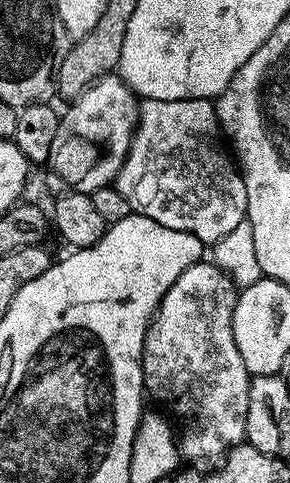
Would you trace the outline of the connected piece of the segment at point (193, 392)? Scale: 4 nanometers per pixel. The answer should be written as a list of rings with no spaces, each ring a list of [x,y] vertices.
[[[200,262],[198,264],[194,264],[193,266],[189,266],[189,270],[185,270],[185,274],[181,274],[181,278],[177,278],[177,282],[173,282],[173,286],[169,286],[169,290],[165,294],[165,298],[161,298],[161,302],[159,303],[159,308],[155,312],[155,317],[151,319],[150,326],[147,327],[147,333],[145,334],[145,346],[143,347],[143,386],[148,397],[151,396],[156,400],[159,405],[162,406],[169,413],[170,419],[174,421],[177,425],[177,439],[179,442],[179,454],[180,457],[184,461],[192,460],[192,465],[195,466],[203,466],[199,464],[211,464],[207,466],[215,466],[220,463],[226,457],[227,453],[231,451],[232,448],[236,448],[241,443],[244,443],[246,434],[247,434],[247,411],[249,410],[249,386],[251,385],[251,373],[245,370],[245,362],[241,362],[241,354],[237,350],[237,342],[233,342],[233,310],[235,309],[235,297],[237,295],[237,285],[234,280],[231,279],[227,273],[221,271],[220,268],[217,267],[213,262]]]

